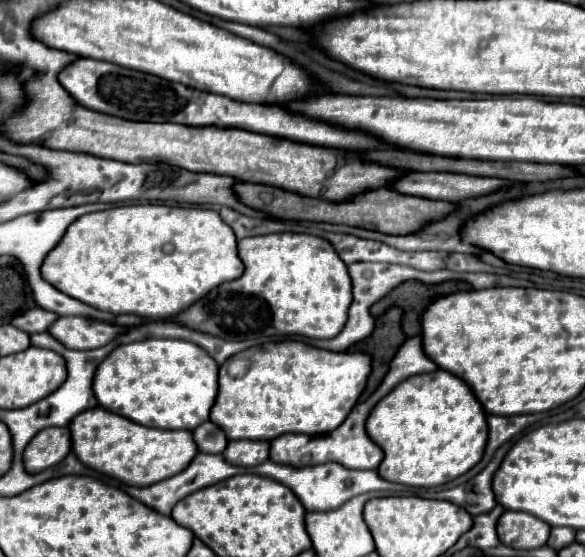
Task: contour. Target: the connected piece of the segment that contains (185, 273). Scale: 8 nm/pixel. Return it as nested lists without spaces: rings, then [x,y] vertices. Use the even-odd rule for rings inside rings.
[[[124,205],[82,215],[66,229],[66,235],[42,265],[42,277],[58,291],[114,315],[134,313],[148,319],[176,317],[182,309],[194,305],[198,297],[210,293],[220,283],[236,281],[242,273],[244,265],[238,257],[234,231],[216,211],[168,205]]]

